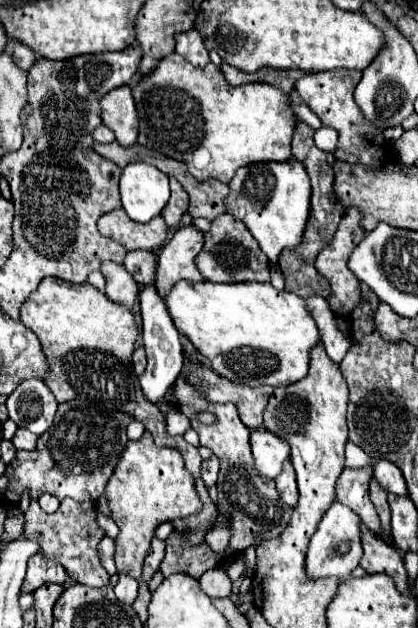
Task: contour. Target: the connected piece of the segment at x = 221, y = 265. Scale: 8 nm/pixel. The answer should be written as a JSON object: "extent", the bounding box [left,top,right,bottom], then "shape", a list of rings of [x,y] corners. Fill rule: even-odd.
{"extent":[197,213,269,283],"shape":[[[229,213],[219,215],[211,223],[211,231],[205,233],[205,245],[197,257],[197,267],[201,275],[213,283],[269,281],[269,259],[263,255],[247,227]]]}

